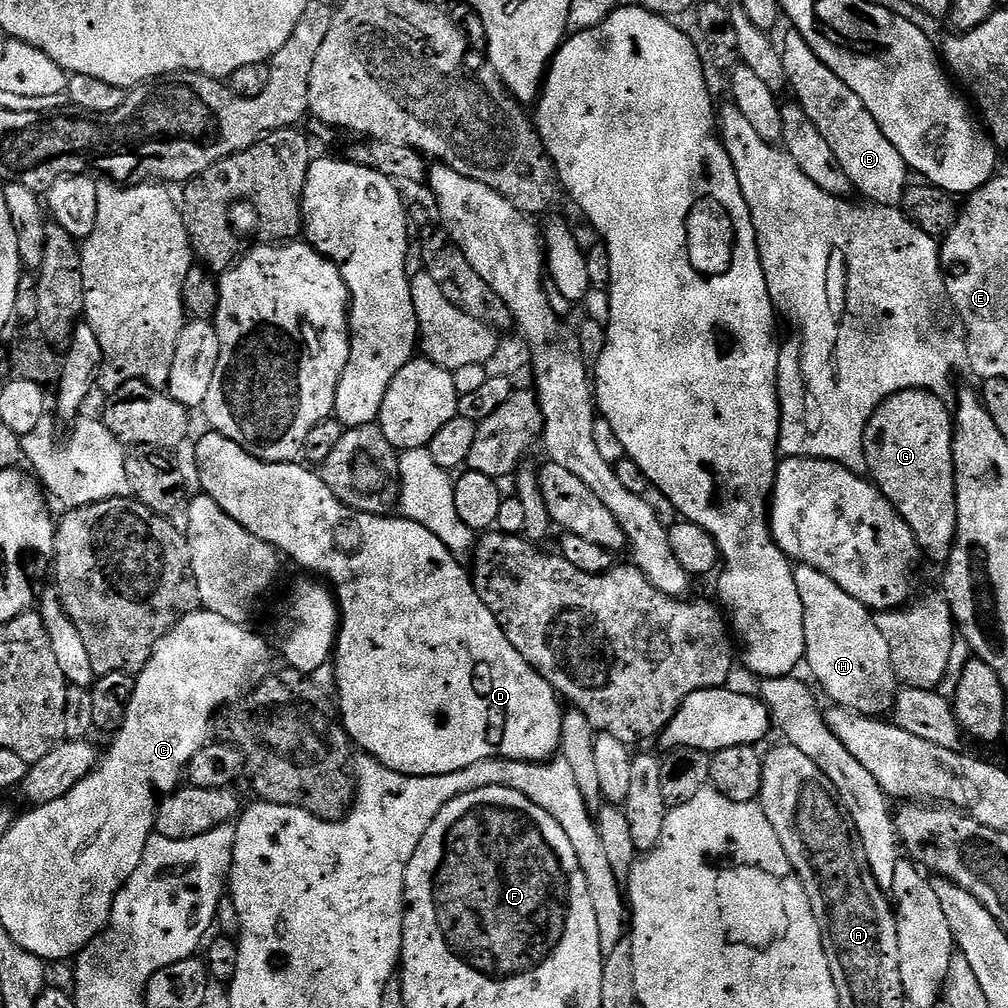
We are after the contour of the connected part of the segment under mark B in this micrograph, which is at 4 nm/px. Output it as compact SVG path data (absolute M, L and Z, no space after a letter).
M792 34L792 37L782 44L782 51L791 91L796 91L795 99L804 107L806 114L810 114L810 122L814 122L814 126L818 126L822 138L826 138L826 142L830 142L830 150L834 150L834 154L840 159L840 165L846 170L853 187L859 191L861 188L872 199L869 201L873 205L899 205L904 199L904 189L910 184L910 179L908 180L908 176L910 177L909 166L902 158L902 154L898 154L898 150L894 150L890 138L886 138L886 134L882 134L880 124L870 114L870 110L866 110L862 98L858 98L858 94L854 94L854 90L850 90L850 86L846 86L846 82L839 80L812 53L810 46L799 34Z

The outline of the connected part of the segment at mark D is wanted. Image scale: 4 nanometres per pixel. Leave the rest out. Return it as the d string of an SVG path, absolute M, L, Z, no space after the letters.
M211 430L205 431L205 436L201 438L196 444L196 472L200 475L200 484L203 495L208 496L214 502L218 502L218 506L222 506L222 510L226 510L226 514L230 514L230 518L234 518L234 522L238 522L246 530L250 530L250 534L254 534L258 538L262 538L271 544L273 548L279 550L285 557L289 556L294 563L300 568L305 568L305 573L315 574L320 578L332 579L330 581L331 587L334 589L335 597L339 603L339 635L336 637L336 645L334 651L334 667L336 670L336 691L335 695L338 698L338 711L340 719L344 725L344 729L348 732L348 738L353 745L361 753L373 756L376 760L385 764L386 767L392 770L398 770L407 776L437 776L438 774L450 774L454 770L462 770L466 766L474 766L474 762L482 762L483 760L531 760L533 762L547 762L557 755L560 751L560 739L562 738L562 718L565 714L565 709L560 708L562 705L561 697L558 695L555 688L550 686L550 682L546 682L544 676L539 676L529 664L524 661L522 654L518 654L518 650L514 650L514 646L506 638L506 634L502 630L502 626L494 618L494 614L484 605L482 598L477 594L476 587L472 584L472 578L467 567L464 568L461 561L451 552L430 530L426 530L426 526L422 526L413 520L404 519L400 514L385 514L376 516L372 512L359 512L357 508L350 507L349 504L343 504L340 499L335 496L330 490L330 486L326 486L326 482L322 479L319 471L313 470L311 467L305 466L300 462L293 462L291 464L271 464L265 460L254 458L242 446L238 446L238 442L234 442L230 438L223 436L221 432L214 432Z

